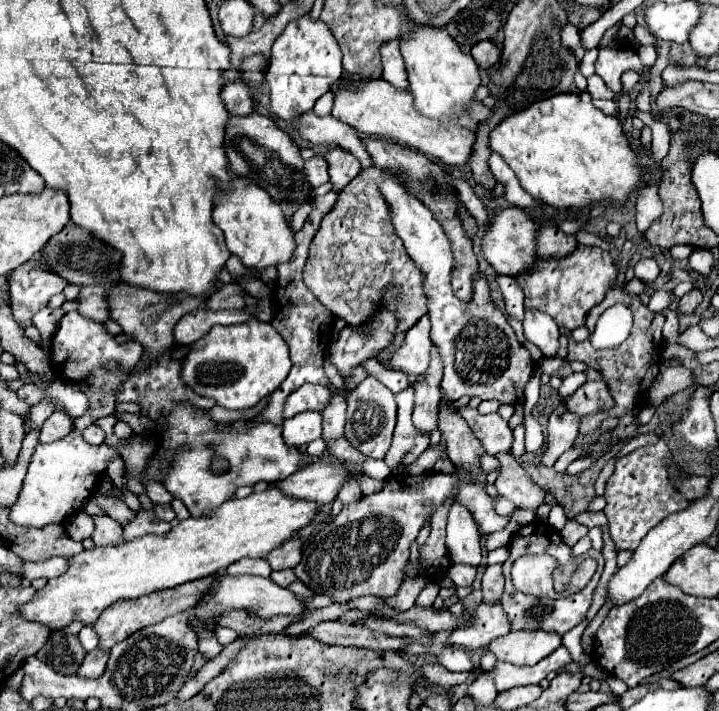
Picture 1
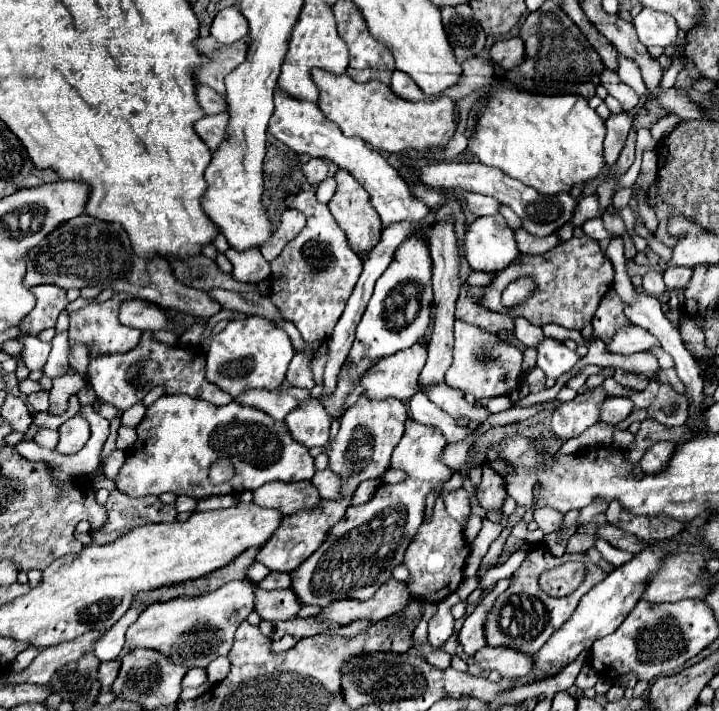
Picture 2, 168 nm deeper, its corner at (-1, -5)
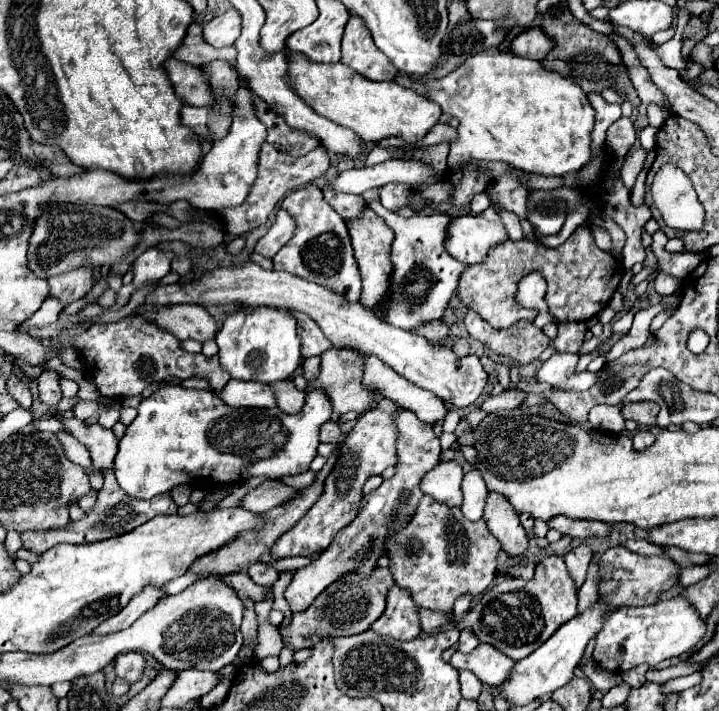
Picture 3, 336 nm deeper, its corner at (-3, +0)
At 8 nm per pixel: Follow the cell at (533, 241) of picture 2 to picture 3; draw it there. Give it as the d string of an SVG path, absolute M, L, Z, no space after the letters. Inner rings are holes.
M503 210L503 212L501 212L501 220L503 220L503 224L505 224L507 234L509 234L511 240L521 240L521 238L525 238L525 234L523 234L523 230L521 230L521 220L517 218L517 214Z

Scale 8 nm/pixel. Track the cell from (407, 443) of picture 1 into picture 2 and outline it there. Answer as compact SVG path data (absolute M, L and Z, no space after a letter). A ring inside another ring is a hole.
M413 419L407 421L405 435L391 457L391 467L403 469L407 479L397 485L381 485L373 499L349 507L343 521L339 521L327 535L327 541L291 571L291 589L299 597L299 603L325 607L343 597L359 601L373 597L373 593L391 577L393 567L403 563L403 553L417 527L423 523L427 493L451 477L451 469L441 461L445 447L447 439L437 427L421 425Z

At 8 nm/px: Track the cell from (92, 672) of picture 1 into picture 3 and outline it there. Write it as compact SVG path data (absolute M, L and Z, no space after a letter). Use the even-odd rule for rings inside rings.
M127 652L117 656L115 660L115 674L121 680L127 680L129 684L133 684L135 680L141 678L145 668L145 658L139 652Z

